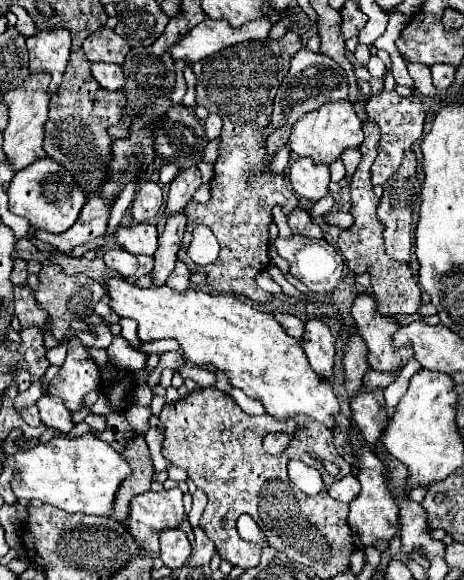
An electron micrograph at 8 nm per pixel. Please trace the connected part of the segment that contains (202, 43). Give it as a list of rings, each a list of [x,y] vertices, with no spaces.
[[[263,17],[245,23],[241,27],[231,27],[227,21],[219,21],[219,19],[205,19],[199,25],[195,25],[169,51],[173,59],[187,59],[189,63],[195,63],[229,45],[251,41],[251,39],[267,39],[273,27],[275,23]]]

